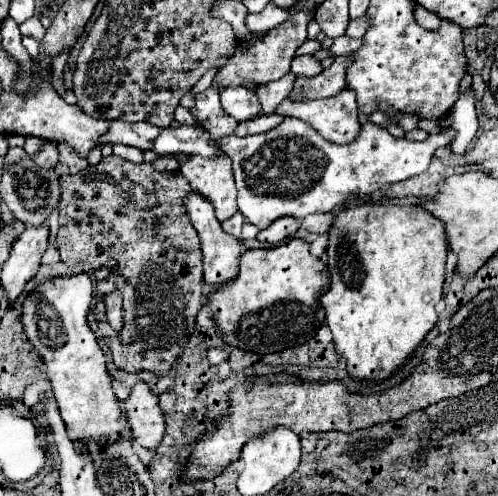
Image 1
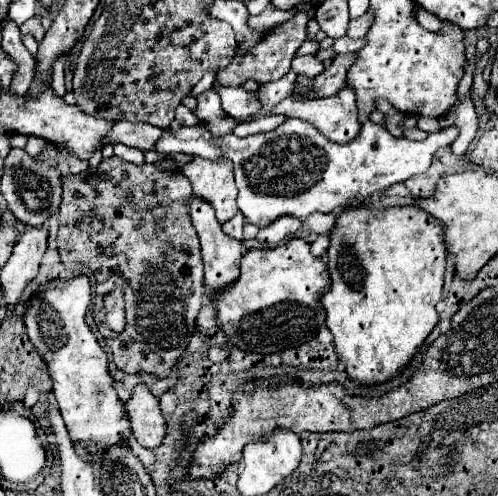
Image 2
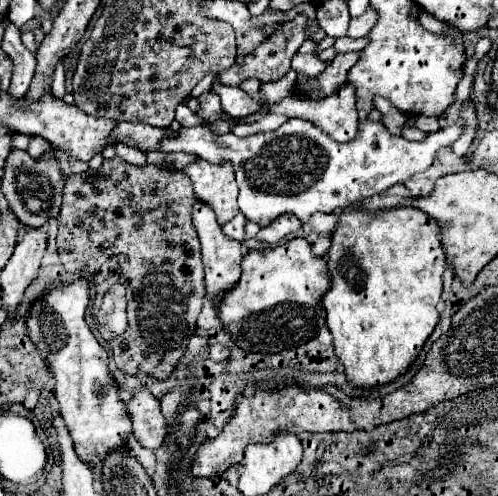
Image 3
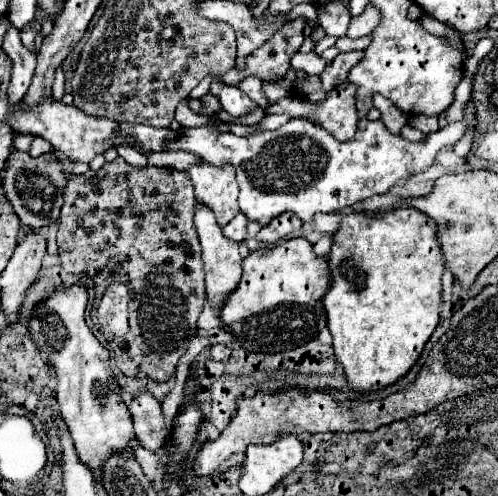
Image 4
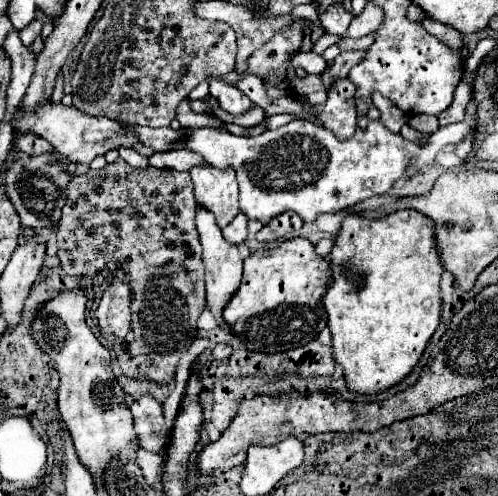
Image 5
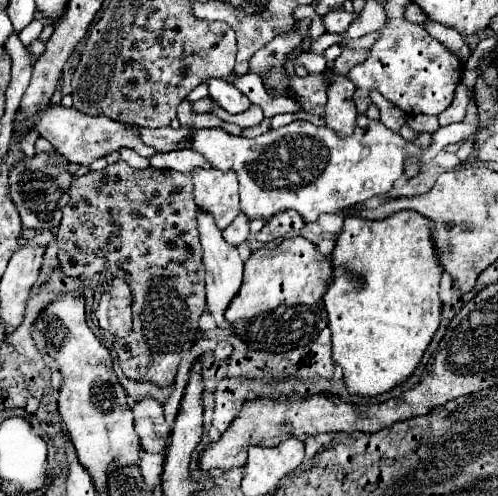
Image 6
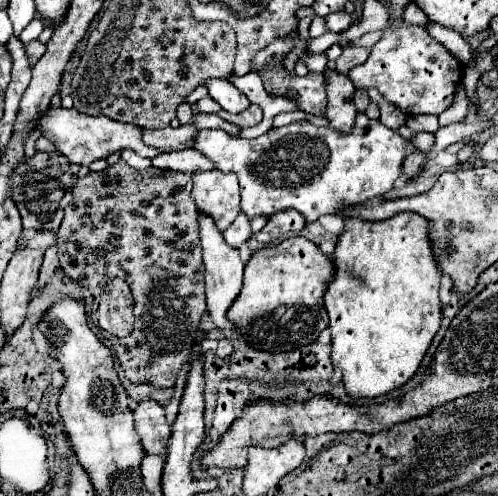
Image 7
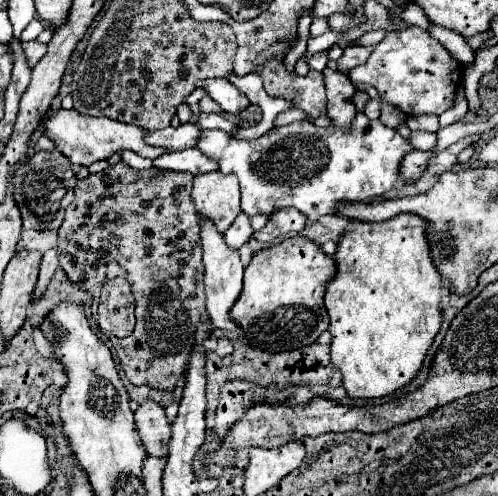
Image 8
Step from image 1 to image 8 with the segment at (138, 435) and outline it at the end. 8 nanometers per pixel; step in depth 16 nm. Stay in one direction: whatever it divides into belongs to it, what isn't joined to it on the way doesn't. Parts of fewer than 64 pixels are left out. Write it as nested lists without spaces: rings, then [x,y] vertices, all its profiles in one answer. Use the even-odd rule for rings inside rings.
[[[152,400],[140,404],[134,412],[136,430],[142,438],[142,444],[148,454],[166,458],[168,456],[168,440],[170,440],[170,424],[164,416],[164,408]]]

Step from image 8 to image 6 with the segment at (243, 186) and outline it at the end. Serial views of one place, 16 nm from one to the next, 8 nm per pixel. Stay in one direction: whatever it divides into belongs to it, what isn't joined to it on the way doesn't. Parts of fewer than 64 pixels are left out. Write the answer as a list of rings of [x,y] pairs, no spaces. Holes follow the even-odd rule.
[[[471,100],[466,118],[438,128],[438,132],[432,134],[428,148],[404,140],[400,134],[390,132],[380,120],[370,120],[366,116],[358,116],[356,132],[348,136],[348,140],[340,140],[332,130],[314,126],[308,120],[294,120],[256,138],[232,136],[216,128],[200,128],[194,130],[186,148],[200,152],[216,168],[234,168],[240,182],[240,208],[250,220],[260,218],[268,222],[284,210],[296,210],[304,222],[314,222],[324,212],[342,212],[366,198],[390,192],[394,182],[406,176],[406,164],[410,158],[418,158],[418,170],[424,172],[442,148],[464,140],[464,136],[476,134],[482,127],[476,104]]]

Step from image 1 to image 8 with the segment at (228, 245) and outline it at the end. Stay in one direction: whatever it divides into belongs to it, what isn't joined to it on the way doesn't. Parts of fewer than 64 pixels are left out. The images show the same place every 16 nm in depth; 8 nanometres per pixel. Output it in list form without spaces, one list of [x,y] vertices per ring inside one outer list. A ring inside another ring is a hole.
[[[200,218],[200,238],[202,238],[202,248],[204,248],[204,286],[206,286],[206,312],[212,318],[214,326],[232,334],[242,336],[240,328],[236,328],[236,324],[232,324],[232,320],[228,320],[228,308],[232,308],[236,296],[240,296],[240,288],[242,288],[242,272],[244,266],[240,262],[240,254],[238,250],[230,248],[222,234],[216,230],[214,222],[208,218]]]

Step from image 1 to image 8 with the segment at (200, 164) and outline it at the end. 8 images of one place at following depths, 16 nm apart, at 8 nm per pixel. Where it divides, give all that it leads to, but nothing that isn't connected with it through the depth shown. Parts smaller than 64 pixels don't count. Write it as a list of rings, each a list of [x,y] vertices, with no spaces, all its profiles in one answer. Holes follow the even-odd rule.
[[[220,170],[200,172],[194,176],[192,200],[198,216],[208,216],[214,220],[220,232],[224,232],[242,212],[238,178],[234,174],[222,174]]]

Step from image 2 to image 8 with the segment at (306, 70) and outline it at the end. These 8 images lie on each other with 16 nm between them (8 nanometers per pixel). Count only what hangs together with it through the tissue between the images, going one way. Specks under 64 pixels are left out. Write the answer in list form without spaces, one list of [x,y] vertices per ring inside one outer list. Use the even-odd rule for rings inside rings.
[[[320,52],[320,54],[314,54],[314,56],[306,58],[306,62],[308,62],[308,68],[310,68],[310,70],[316,70],[316,72],[322,72],[322,70],[326,68],[326,62],[328,62],[328,56],[326,56],[326,52]]]

